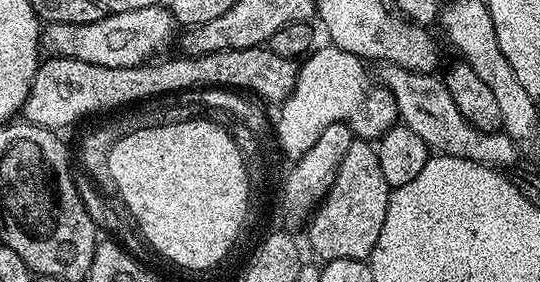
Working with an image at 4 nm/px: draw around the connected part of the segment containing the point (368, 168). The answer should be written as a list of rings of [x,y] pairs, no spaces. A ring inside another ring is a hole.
[[[358,138],[354,140],[349,146],[349,154],[345,154],[337,170],[333,186],[309,220],[311,225],[307,228],[307,240],[311,243],[312,250],[320,256],[320,261],[326,262],[337,258],[367,260],[373,246],[377,246],[377,238],[381,238],[381,226],[385,226],[385,210],[389,210],[392,191],[389,182],[385,182],[384,172],[381,171],[376,145]]]

